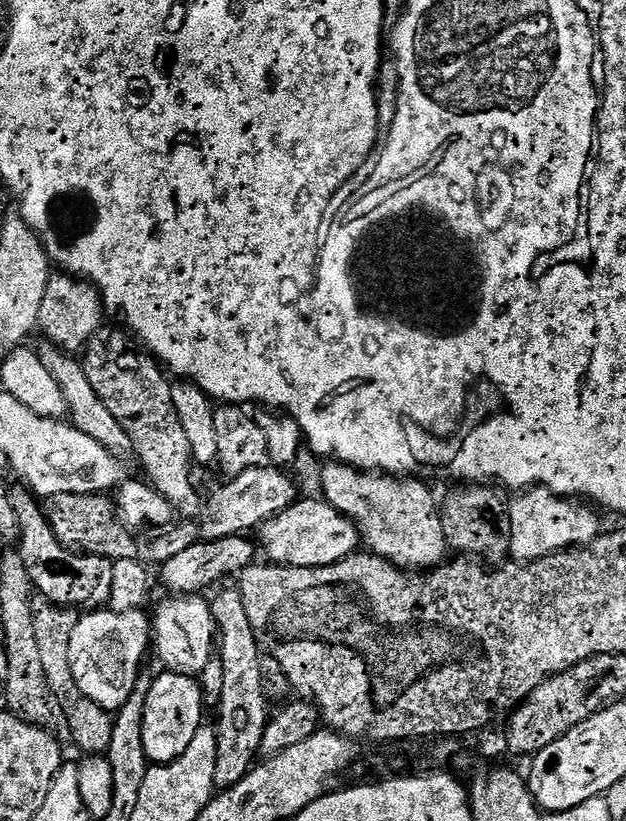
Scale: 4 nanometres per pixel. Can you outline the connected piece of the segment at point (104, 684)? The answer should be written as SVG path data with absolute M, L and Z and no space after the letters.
M141 609L122 612L96 610L79 617L70 640L72 677L84 696L107 708L124 703L142 662L140 655L152 642L152 622Z

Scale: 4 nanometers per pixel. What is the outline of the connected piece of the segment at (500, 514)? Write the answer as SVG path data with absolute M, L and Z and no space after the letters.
M460 486L457 492L449 494L445 504L443 501L440 521L444 531L444 543L451 551L453 548L456 554L463 554L468 558L479 558L484 562L489 562L488 560L500 562L509 555L510 508L508 504L504 505L503 494L505 493L495 492L495 490L500 491L492 486Z

